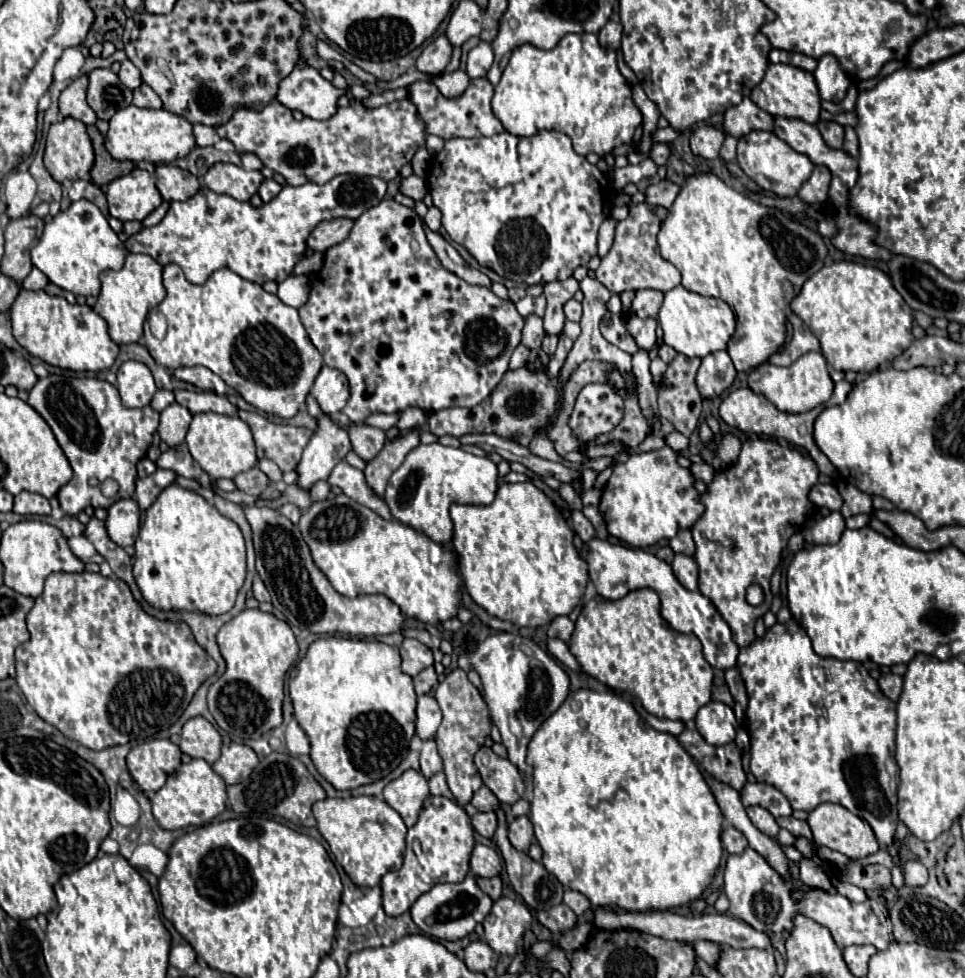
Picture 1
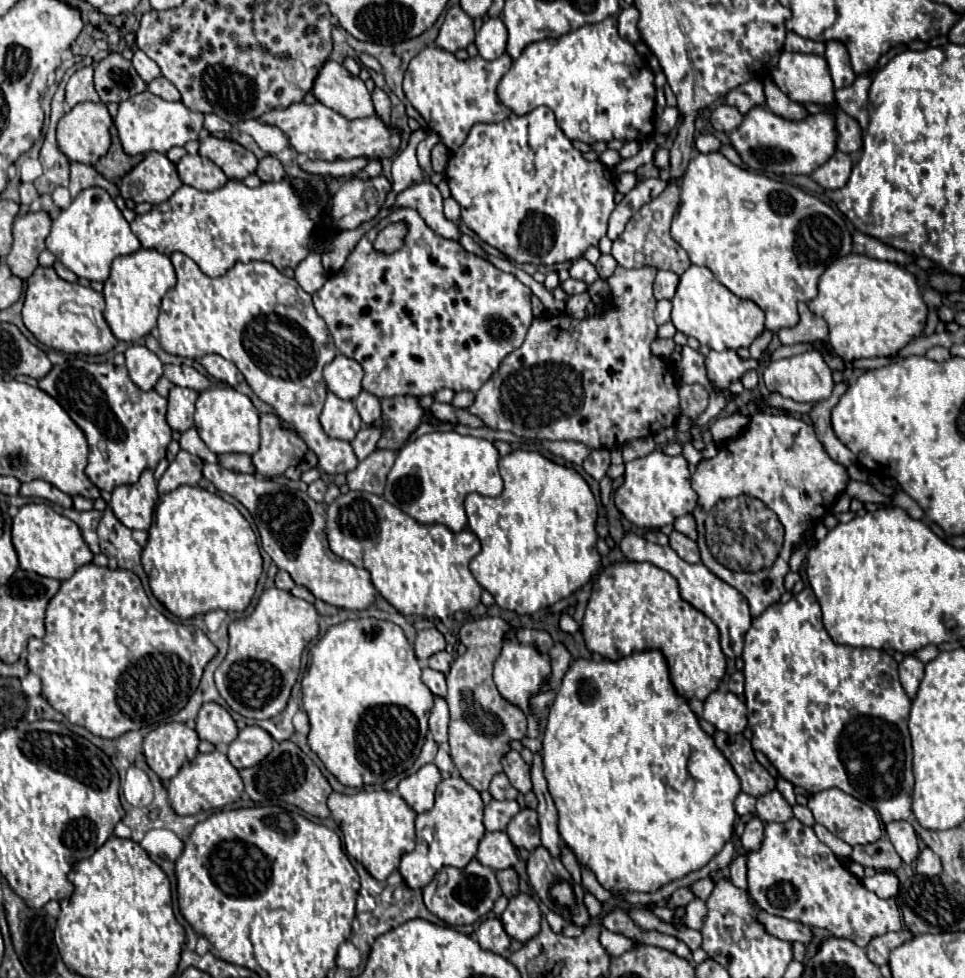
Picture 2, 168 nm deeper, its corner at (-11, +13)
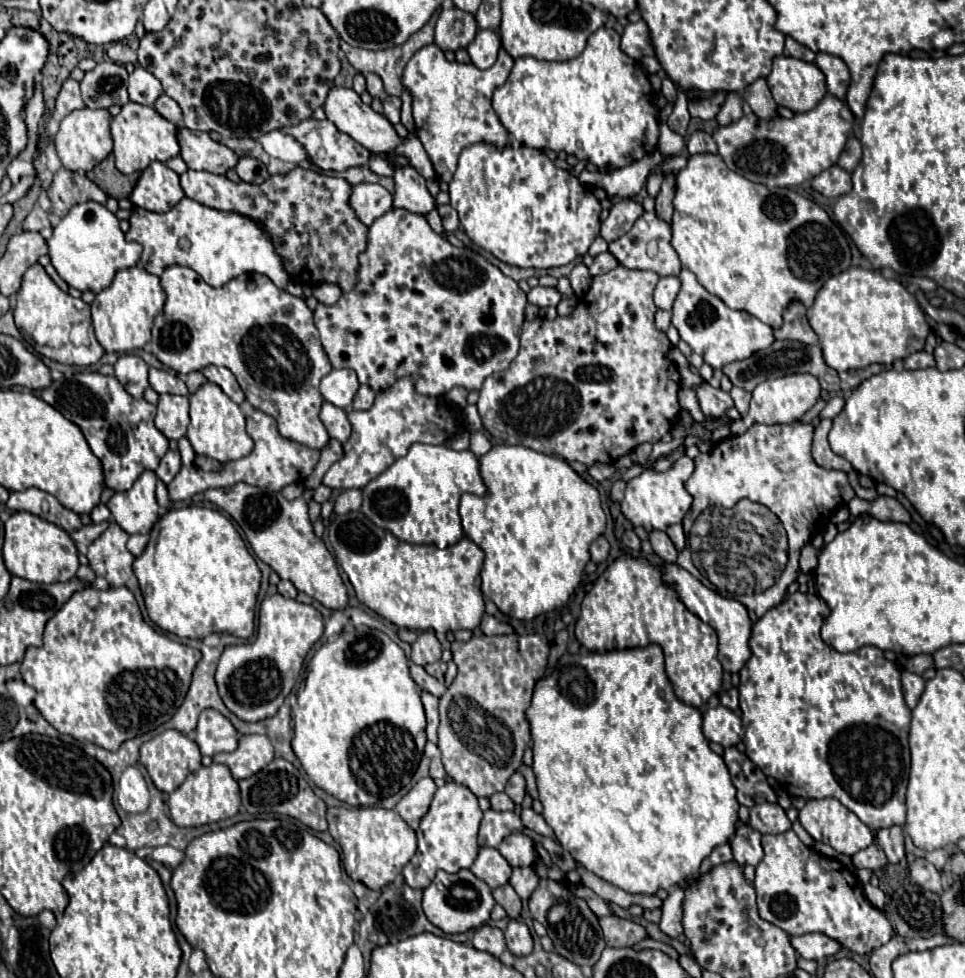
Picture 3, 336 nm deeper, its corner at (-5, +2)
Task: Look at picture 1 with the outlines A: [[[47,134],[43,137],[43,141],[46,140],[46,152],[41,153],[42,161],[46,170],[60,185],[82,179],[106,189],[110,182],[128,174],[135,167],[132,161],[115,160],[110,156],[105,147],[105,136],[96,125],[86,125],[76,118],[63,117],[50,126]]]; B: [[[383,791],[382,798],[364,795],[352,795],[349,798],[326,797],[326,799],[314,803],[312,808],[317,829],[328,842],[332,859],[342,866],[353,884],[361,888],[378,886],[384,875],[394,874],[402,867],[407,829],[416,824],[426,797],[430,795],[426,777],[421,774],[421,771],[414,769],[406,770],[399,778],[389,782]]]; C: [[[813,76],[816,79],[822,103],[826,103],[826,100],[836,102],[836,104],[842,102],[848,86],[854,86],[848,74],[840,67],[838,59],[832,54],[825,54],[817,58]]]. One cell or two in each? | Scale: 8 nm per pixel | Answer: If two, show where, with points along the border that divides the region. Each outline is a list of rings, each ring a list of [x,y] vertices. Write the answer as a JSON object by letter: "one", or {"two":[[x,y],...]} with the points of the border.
{"A":{"two":[[87,125],[86,131],[94,152],[94,161],[89,170],[91,180]]},"B":{"two":[[382,797],[400,816],[407,828]]},"C":"one"}

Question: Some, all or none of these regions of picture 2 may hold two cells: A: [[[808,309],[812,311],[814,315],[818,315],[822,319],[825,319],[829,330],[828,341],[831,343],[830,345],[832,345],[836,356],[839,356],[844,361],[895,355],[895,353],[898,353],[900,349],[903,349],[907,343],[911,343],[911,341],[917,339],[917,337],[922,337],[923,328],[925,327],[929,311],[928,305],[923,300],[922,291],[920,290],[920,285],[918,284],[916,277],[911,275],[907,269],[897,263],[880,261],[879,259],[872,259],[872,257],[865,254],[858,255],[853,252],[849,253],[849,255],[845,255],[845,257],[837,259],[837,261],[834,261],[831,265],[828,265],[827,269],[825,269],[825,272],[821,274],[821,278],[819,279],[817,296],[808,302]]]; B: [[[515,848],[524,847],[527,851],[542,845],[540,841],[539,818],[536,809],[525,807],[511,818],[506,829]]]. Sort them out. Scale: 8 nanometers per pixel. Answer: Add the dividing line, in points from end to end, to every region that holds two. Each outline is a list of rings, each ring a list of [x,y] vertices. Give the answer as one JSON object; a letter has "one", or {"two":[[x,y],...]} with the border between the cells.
{"A":"one","B":"one"}

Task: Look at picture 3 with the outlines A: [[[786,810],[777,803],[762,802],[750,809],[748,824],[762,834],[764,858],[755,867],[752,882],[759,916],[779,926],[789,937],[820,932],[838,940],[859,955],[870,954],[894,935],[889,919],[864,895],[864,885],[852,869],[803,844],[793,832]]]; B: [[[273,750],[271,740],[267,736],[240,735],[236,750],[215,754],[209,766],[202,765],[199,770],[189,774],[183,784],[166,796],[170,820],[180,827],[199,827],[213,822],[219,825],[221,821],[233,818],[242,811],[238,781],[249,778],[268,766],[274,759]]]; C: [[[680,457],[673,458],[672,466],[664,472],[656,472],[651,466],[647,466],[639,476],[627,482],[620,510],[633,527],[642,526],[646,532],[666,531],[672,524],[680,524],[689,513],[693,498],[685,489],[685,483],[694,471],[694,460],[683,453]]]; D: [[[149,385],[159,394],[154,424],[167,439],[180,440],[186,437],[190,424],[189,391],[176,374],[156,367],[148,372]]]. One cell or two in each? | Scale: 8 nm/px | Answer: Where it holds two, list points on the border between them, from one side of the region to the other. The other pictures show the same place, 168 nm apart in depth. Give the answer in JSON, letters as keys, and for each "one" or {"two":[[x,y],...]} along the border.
{"A":{"two":[[791,829],[789,828],[779,833],[764,833],[762,835]]},"B":{"two":[[212,762],[223,763],[238,780]]},"C":"one","D":{"two":[[159,394],[166,392],[187,397]]}}

